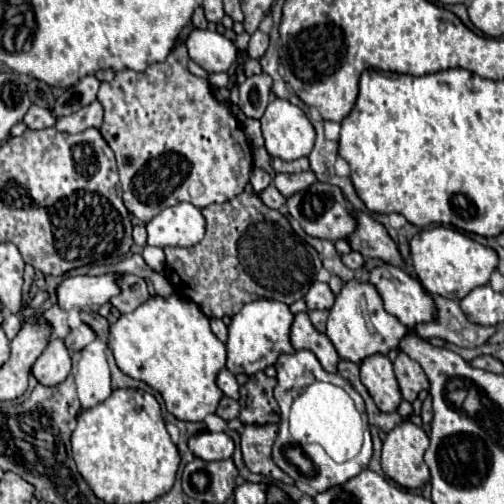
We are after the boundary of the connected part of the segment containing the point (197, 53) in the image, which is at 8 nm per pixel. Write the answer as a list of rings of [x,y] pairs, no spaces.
[[[194,29],[188,35],[188,55],[208,73],[224,73],[236,61],[236,47],[230,39],[210,29]]]

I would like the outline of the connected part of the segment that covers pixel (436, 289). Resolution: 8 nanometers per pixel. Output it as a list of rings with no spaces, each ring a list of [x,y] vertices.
[[[434,227],[416,233],[410,239],[410,257],[418,281],[424,285],[424,289],[432,295],[442,295],[452,301],[460,301],[472,289],[486,285],[490,273],[498,265],[496,251],[480,245],[478,241],[470,239],[466,233],[448,227]]]

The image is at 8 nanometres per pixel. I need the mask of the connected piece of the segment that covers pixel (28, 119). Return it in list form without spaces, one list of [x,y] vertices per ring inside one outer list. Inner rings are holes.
[[[32,105],[24,117],[24,123],[28,129],[46,129],[46,127],[54,127],[56,123],[56,117],[52,115],[50,109],[46,107],[38,107],[38,105]]]

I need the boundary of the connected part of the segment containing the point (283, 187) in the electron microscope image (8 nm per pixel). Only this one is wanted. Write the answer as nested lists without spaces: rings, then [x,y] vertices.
[[[308,169],[308,171],[296,173],[296,175],[276,175],[272,183],[276,185],[276,189],[284,197],[288,197],[288,195],[294,195],[296,191],[302,191],[302,189],[310,187],[314,181],[316,181],[316,175],[314,175],[312,169]]]

